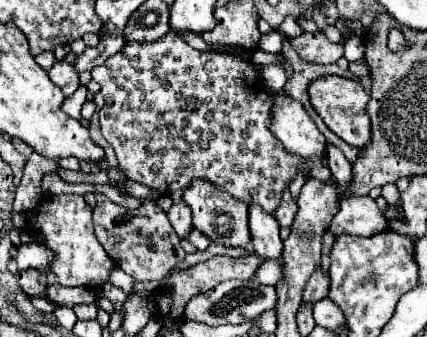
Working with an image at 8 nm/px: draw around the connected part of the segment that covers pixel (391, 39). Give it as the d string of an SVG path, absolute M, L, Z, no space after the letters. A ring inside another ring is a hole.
M392 30L392 32L388 34L388 48L390 48L392 52L400 52L400 50L406 48L406 42L404 42L402 34L398 34L398 30Z

